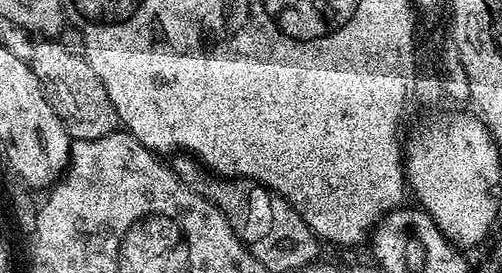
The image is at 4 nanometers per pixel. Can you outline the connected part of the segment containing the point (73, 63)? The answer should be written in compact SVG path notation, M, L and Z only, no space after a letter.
M40 40L36 42L34 52L30 56L30 65L34 76L38 76L42 84L48 103L64 121L69 139L98 140L114 133L120 126L120 117L106 92L106 84L98 80L98 72L90 68L88 59L83 54L75 54L62 48L59 40Z

